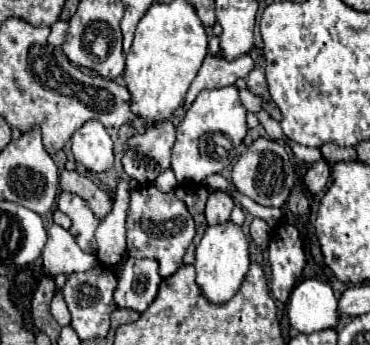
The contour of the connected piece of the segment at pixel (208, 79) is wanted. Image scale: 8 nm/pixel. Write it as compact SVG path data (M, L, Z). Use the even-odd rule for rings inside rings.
M209 54L199 70L199 74L195 76L193 84L191 84L191 90L189 94L185 96L183 104L189 106L197 94L201 90L211 90L211 88L225 88L225 86L233 86L237 78L245 78L253 68L253 60L251 56L243 54L235 60L223 60L223 58L217 58L213 54Z

